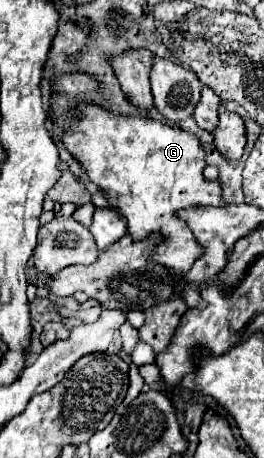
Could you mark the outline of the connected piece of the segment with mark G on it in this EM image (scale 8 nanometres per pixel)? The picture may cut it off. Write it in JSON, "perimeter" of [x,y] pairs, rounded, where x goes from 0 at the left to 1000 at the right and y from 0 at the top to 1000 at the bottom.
{"perimeter":[[[322,231],[314,249],[299,253],[299,266],[269,271],[269,279],[239,288],[239,314],[314,358],[345,397],[360,397],[413,428],[436,459],[481,476],[489,511],[504,515],[504,524],[542,524],[580,502],[617,507],[625,528],[602,533],[595,555],[580,555],[580,563],[595,563],[602,576],[648,585],[655,598],[716,590],[716,581],[761,559],[761,537],[739,528],[739,515],[723,511],[708,489],[663,472],[663,459],[716,450],[845,450],[830,393],[792,397],[769,389],[777,332],[746,301],[678,279],[625,275],[595,262],[428,253],[390,236]]]}

